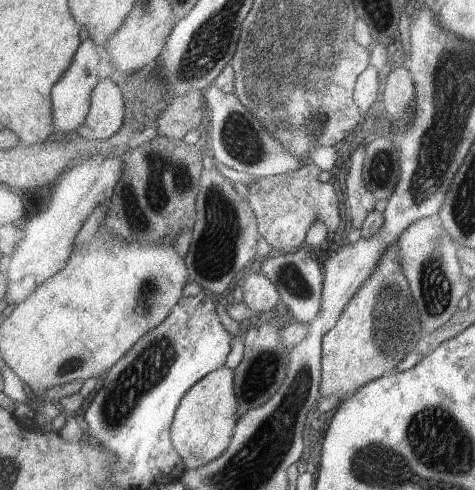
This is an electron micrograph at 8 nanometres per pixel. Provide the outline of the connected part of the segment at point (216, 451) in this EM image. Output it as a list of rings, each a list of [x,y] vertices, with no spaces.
[[[218,368],[197,382],[181,400],[171,424],[171,436],[173,446],[185,462],[184,473],[199,470],[213,462],[231,444],[240,419],[237,415],[239,402],[235,392],[235,377],[236,372],[232,368]]]

